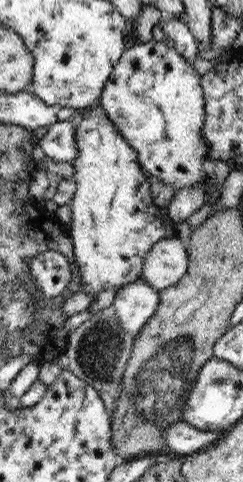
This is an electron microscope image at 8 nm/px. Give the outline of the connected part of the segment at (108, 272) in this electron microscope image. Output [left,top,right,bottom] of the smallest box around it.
[70,103,176,295]

